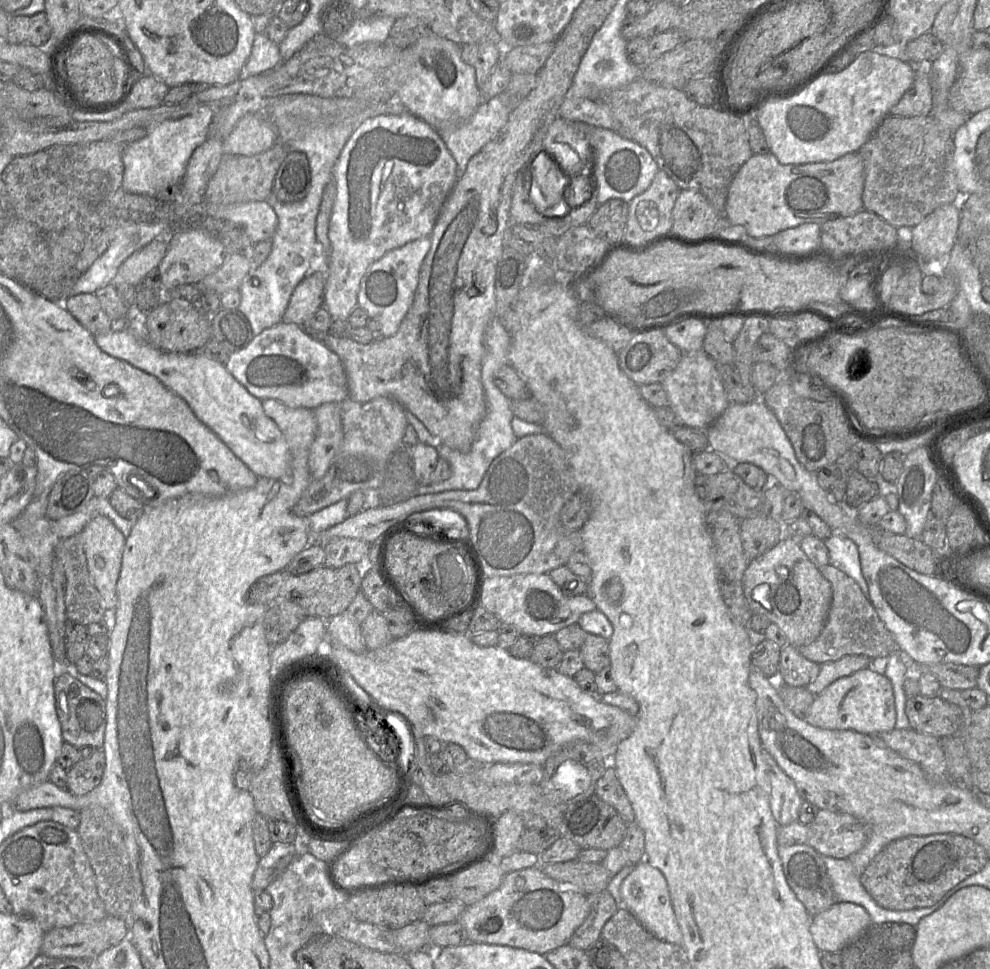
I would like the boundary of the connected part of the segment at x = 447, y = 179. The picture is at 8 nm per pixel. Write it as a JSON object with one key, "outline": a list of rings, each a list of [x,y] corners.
{"outline":[[[404,112],[398,115],[383,114],[366,119],[353,132],[334,164],[332,176],[336,184],[336,198],[328,230],[331,249],[329,251],[329,259],[326,262],[325,268],[327,277],[323,306],[330,313],[333,321],[347,321],[351,311],[358,305],[360,282],[367,269],[388,251],[399,248],[411,241],[423,237],[429,237],[431,235],[442,206],[457,181],[456,161],[447,149],[440,134],[423,120],[410,112]]]}

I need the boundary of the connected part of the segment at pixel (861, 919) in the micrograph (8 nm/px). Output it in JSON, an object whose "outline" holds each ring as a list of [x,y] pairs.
{"outline":[[[838,902],[812,917],[810,932],[820,952],[840,953],[872,926],[862,906]]]}

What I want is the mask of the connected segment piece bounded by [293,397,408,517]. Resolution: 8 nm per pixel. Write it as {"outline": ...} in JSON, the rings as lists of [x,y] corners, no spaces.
{"outline":[[[347,397],[340,403],[340,416],[343,429],[340,448],[325,476],[312,480],[293,507],[293,513],[297,516],[308,517],[346,499],[356,490],[379,489],[389,458],[402,445],[408,425],[404,407],[389,397],[377,397],[364,403]]]}

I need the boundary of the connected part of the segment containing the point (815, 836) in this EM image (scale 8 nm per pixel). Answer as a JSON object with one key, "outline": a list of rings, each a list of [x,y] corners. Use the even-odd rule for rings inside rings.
{"outline":[[[819,809],[808,825],[807,845],[822,856],[845,859],[859,851],[868,838],[868,828],[847,813]]]}

